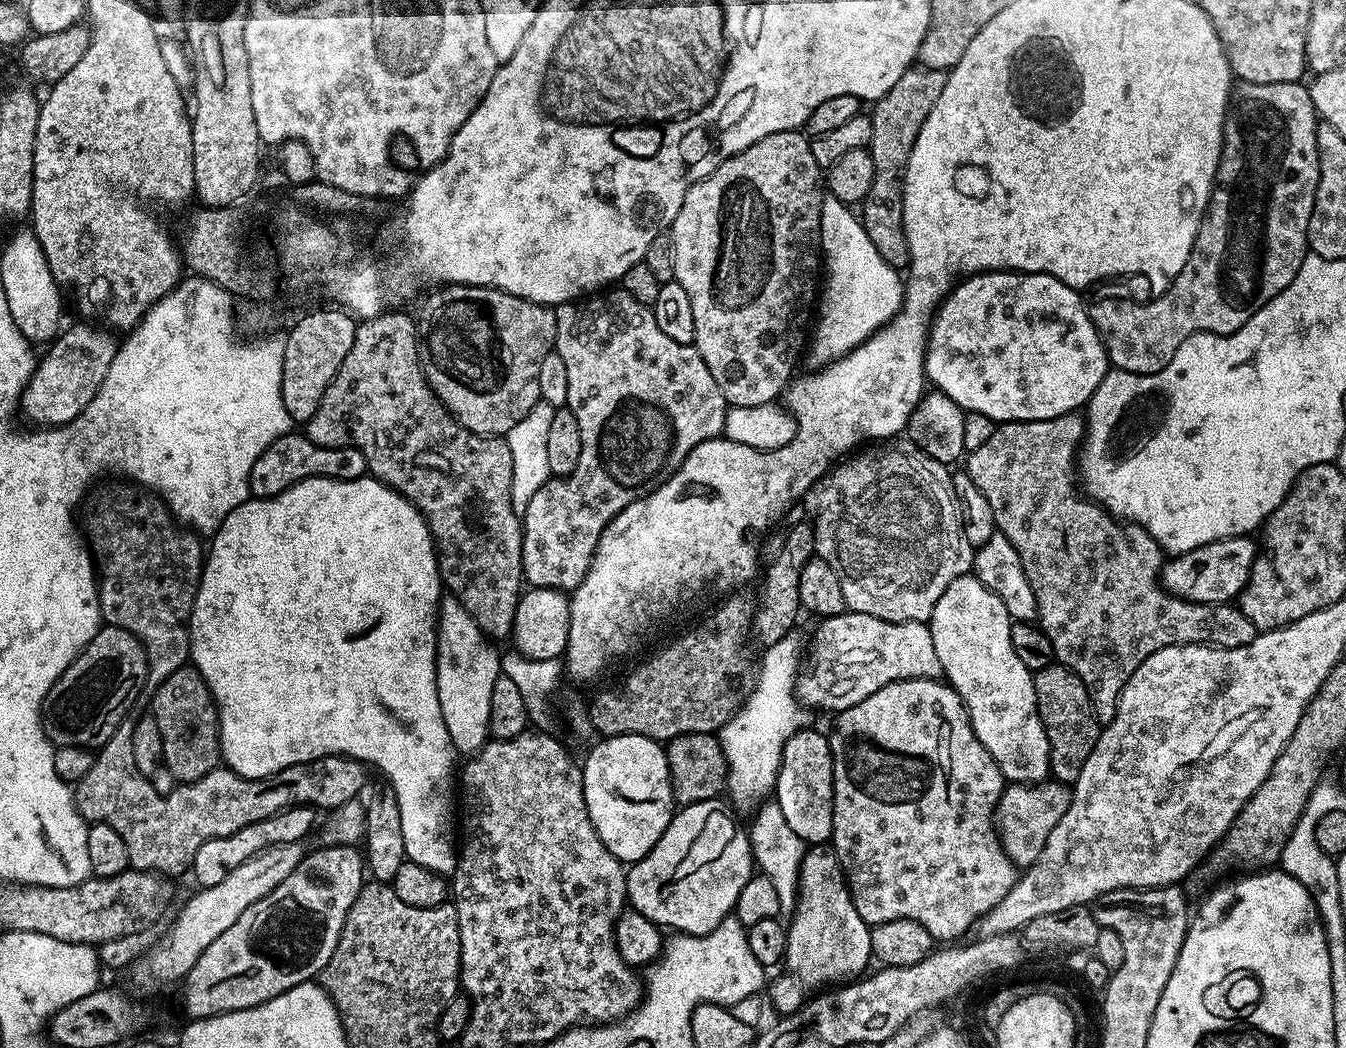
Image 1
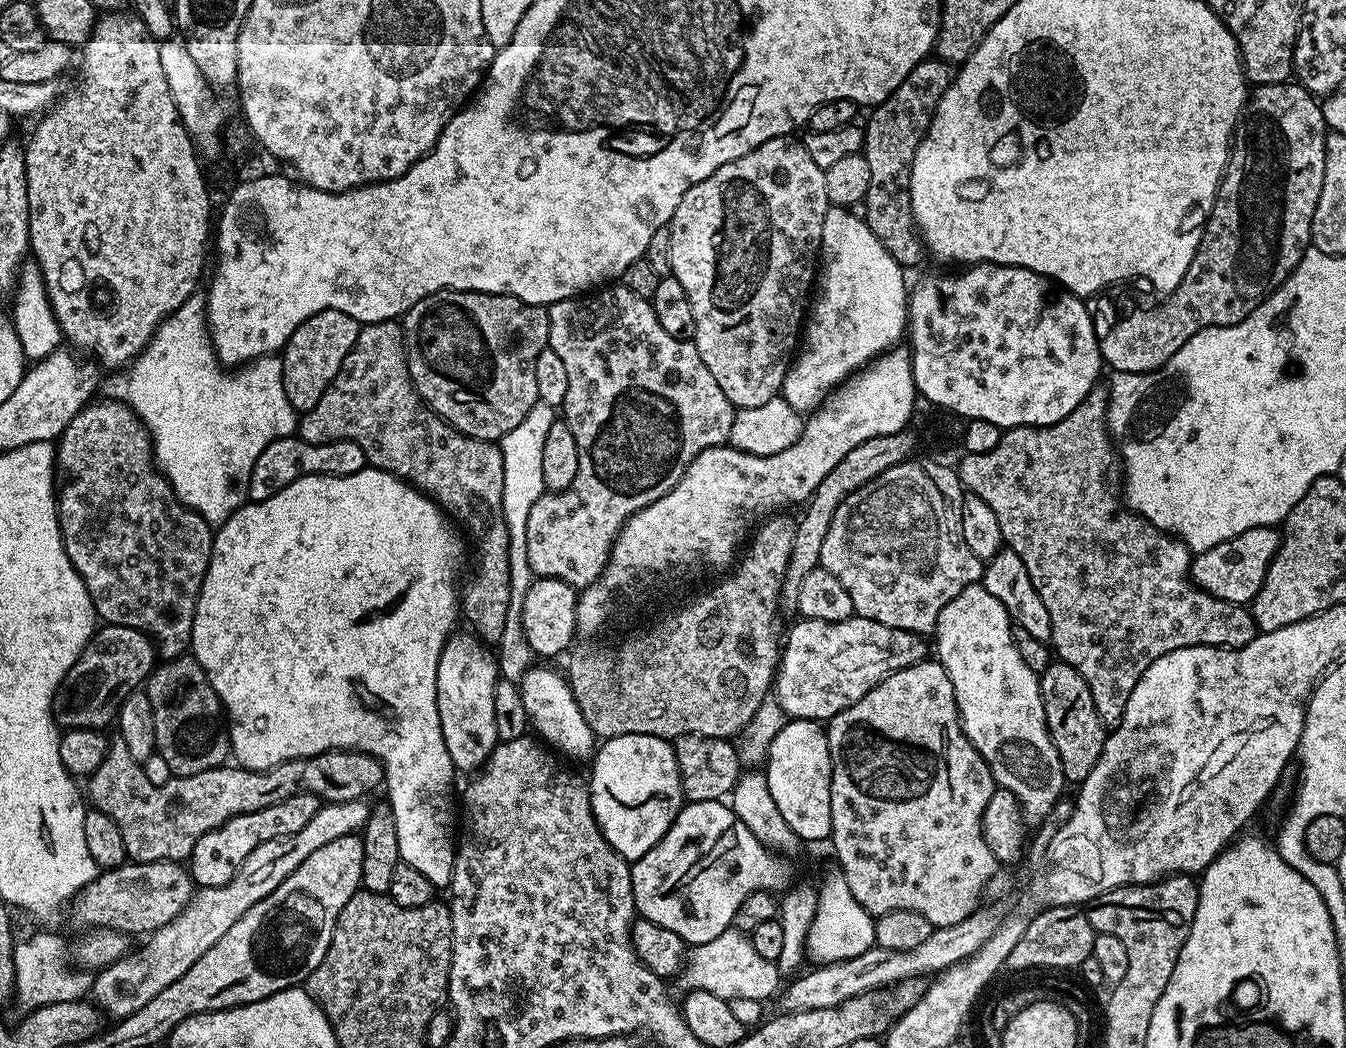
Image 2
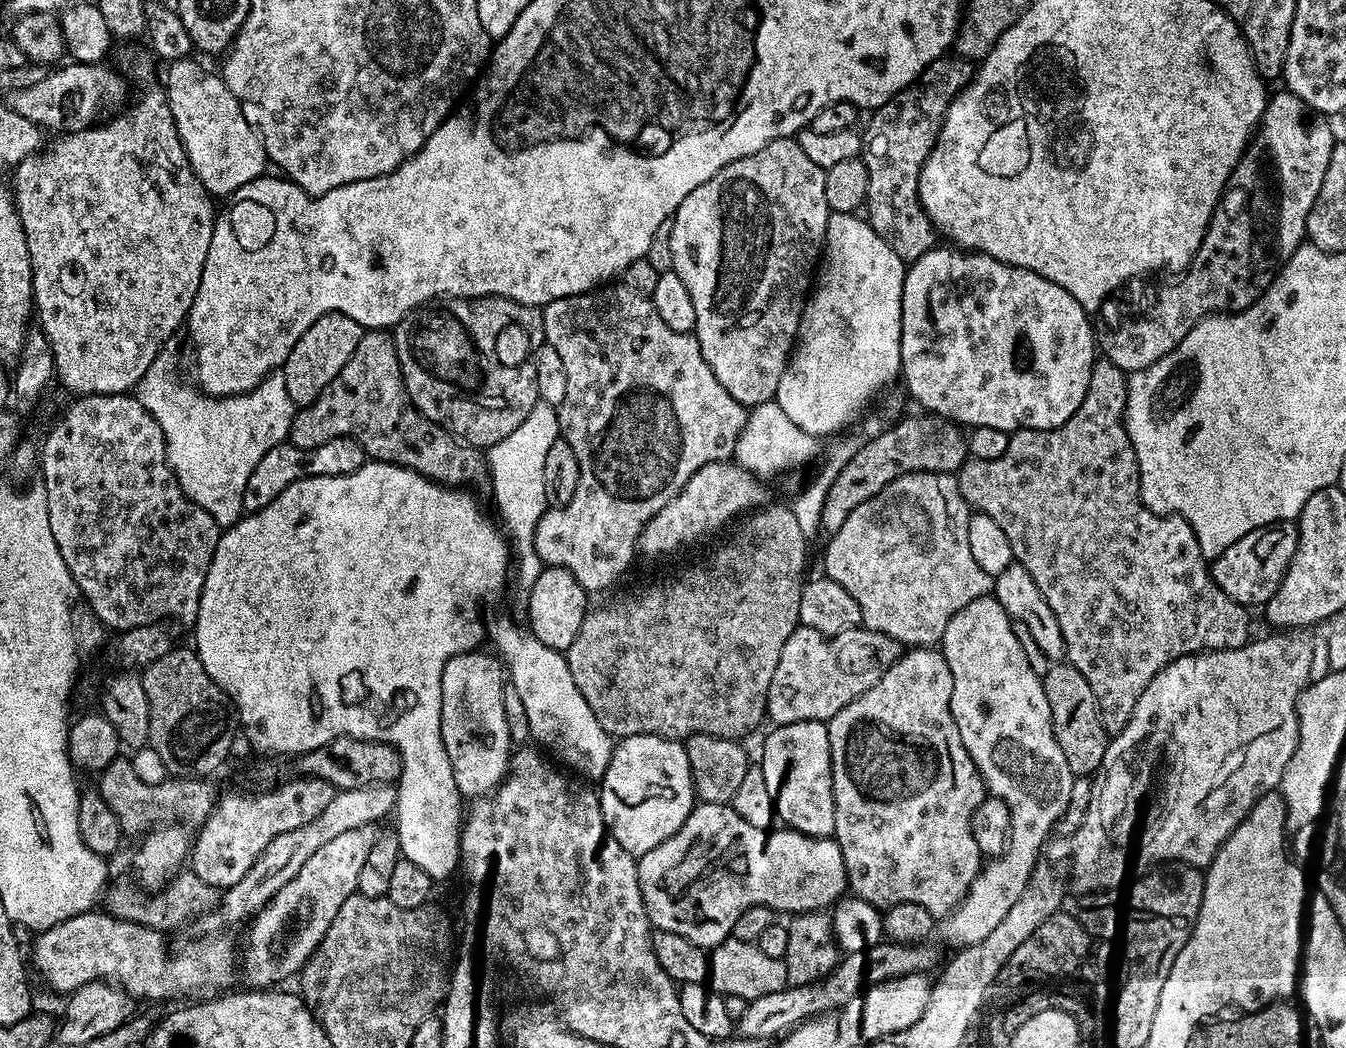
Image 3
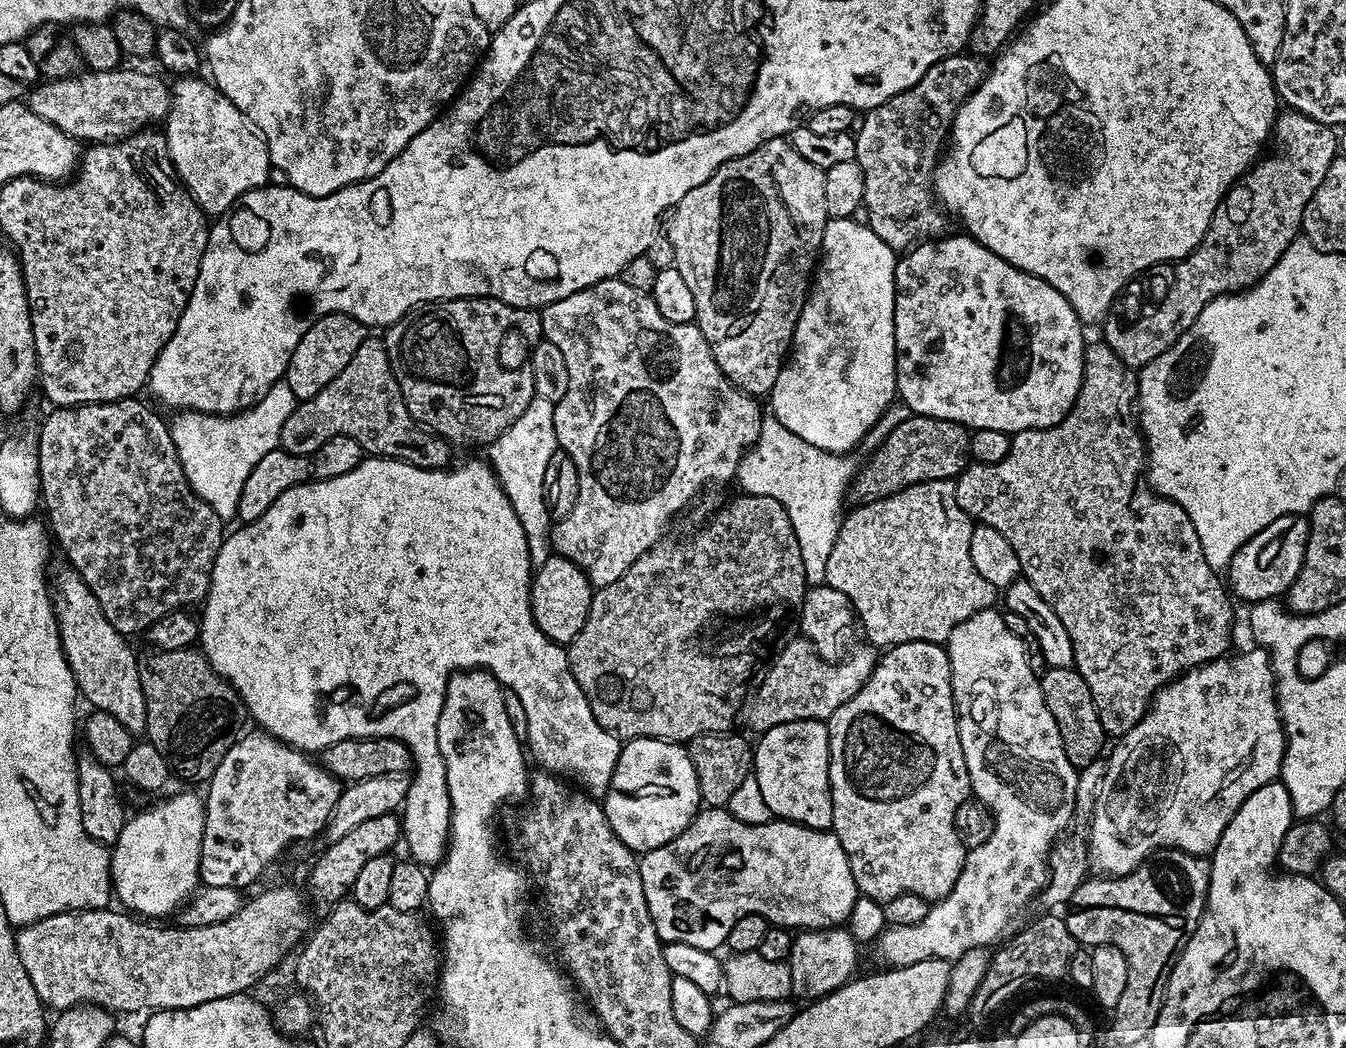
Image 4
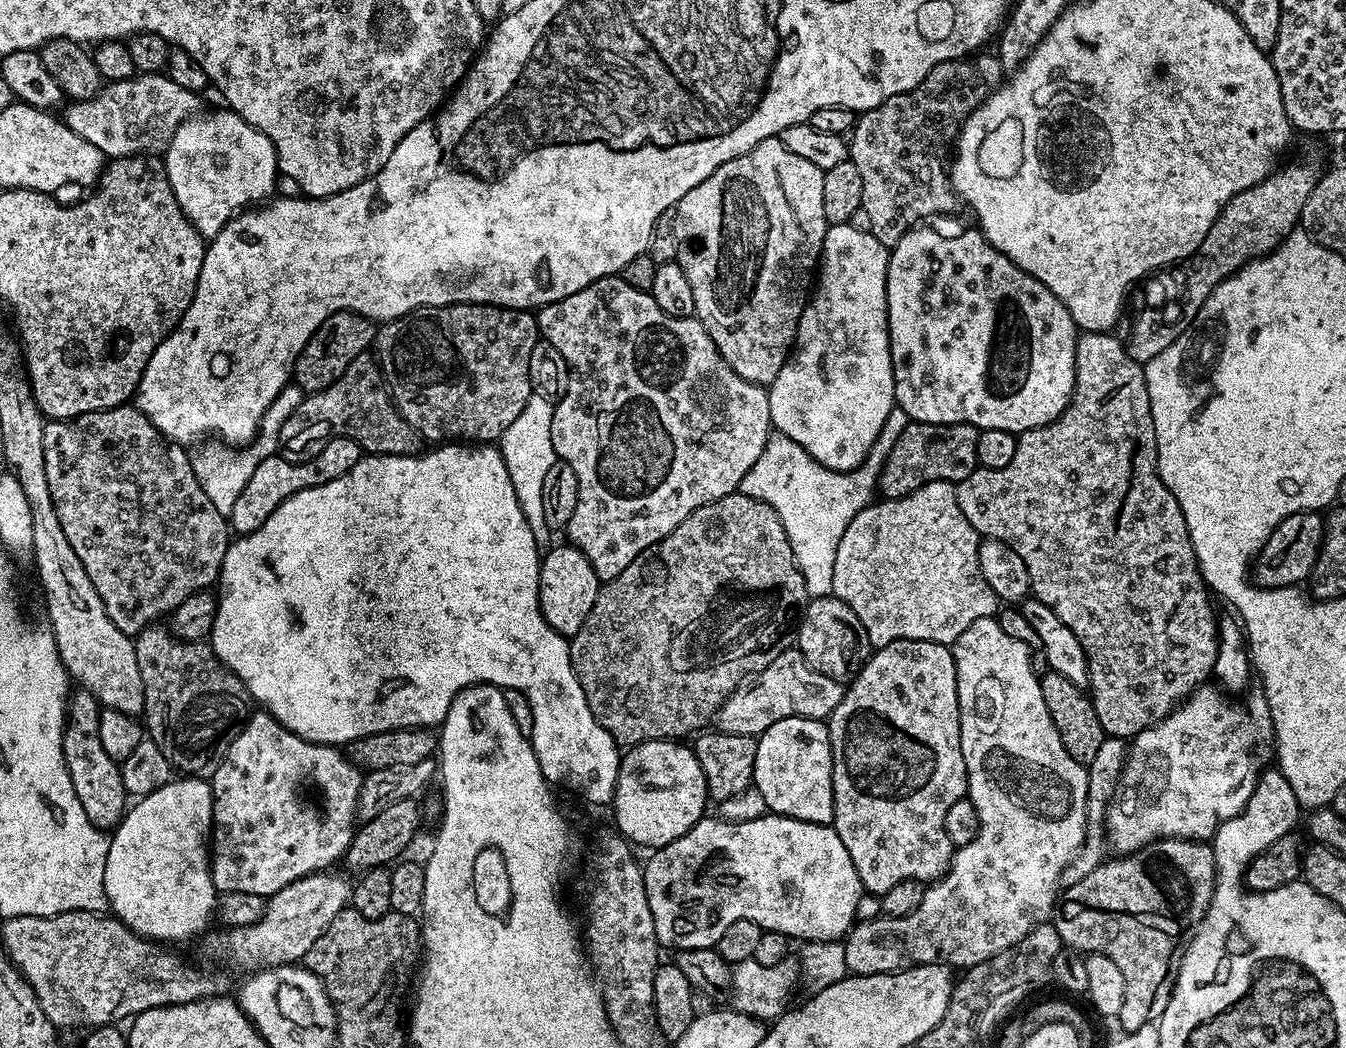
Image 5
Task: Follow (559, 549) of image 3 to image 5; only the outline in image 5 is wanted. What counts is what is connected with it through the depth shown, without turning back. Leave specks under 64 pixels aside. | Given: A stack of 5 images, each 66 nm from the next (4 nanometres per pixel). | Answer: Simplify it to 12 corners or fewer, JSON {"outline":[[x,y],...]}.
{"outline":[[619,275],[535,313],[602,582],[739,489],[768,389]]}

